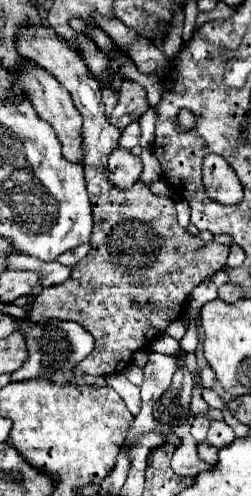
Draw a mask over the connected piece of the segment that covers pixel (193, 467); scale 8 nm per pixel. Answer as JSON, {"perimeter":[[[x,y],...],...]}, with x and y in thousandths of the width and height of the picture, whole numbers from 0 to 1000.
{"perimeter":[[[753,841],[725,855],[705,861],[653,859],[653,871],[689,871],[693,875],[721,879],[721,895],[701,903],[693,919],[685,919],[685,948],[693,956],[709,960],[733,960],[733,964],[773,964],[781,956],[797,956],[805,948],[829,948],[837,935],[805,931],[781,915],[781,899],[765,895],[789,895],[773,883],[765,883],[757,861],[773,841]]]}

